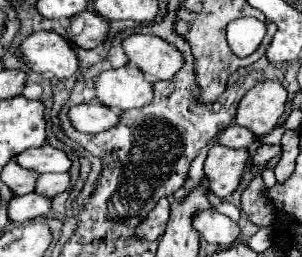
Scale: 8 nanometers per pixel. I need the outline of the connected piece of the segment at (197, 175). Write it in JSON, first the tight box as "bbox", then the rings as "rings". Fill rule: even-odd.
{"bbox":[174,135,218,201],"rings":[[[216,135],[204,148],[202,148],[198,153],[198,156],[196,156],[196,158],[192,161],[187,181],[177,192],[174,193],[176,200],[181,201],[201,183],[205,176],[203,169],[204,161],[207,157],[208,150],[210,150],[214,144],[217,144],[217,138],[218,135]]]}

